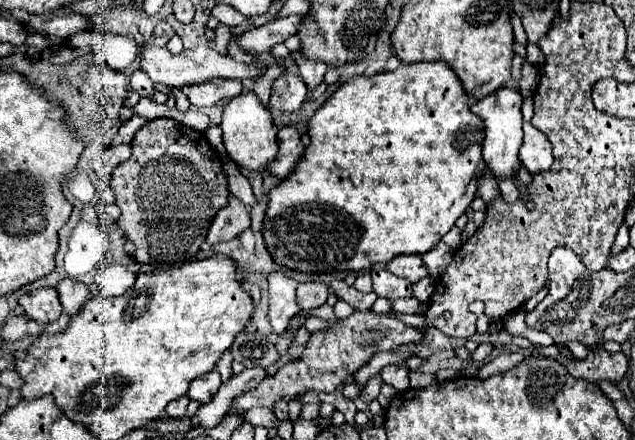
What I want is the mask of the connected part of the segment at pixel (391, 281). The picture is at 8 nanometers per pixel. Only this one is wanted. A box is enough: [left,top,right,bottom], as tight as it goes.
[370,269,412,301]

